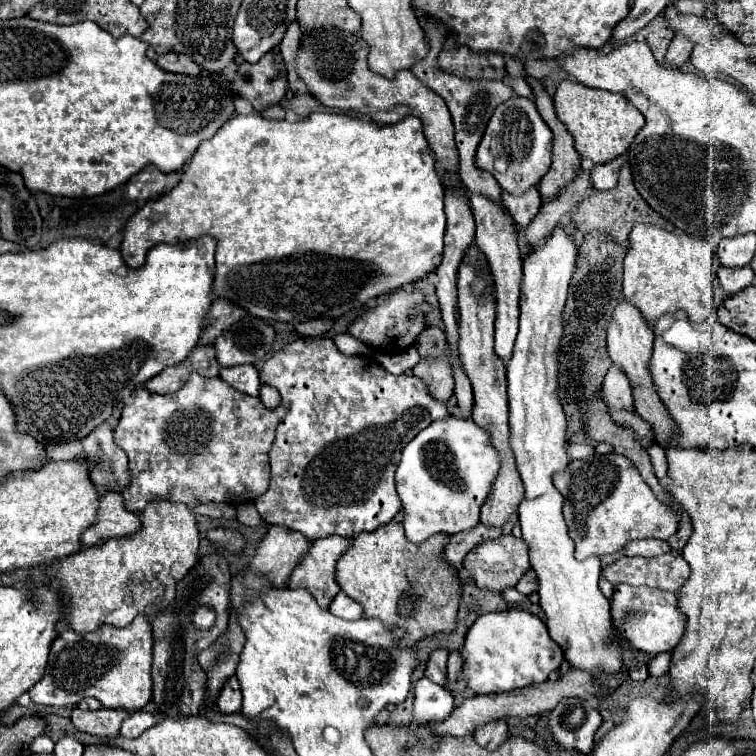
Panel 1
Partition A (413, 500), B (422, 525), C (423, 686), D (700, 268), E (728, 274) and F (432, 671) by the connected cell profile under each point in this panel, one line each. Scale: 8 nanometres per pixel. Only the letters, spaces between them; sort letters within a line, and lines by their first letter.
A B
C
D
E
F

